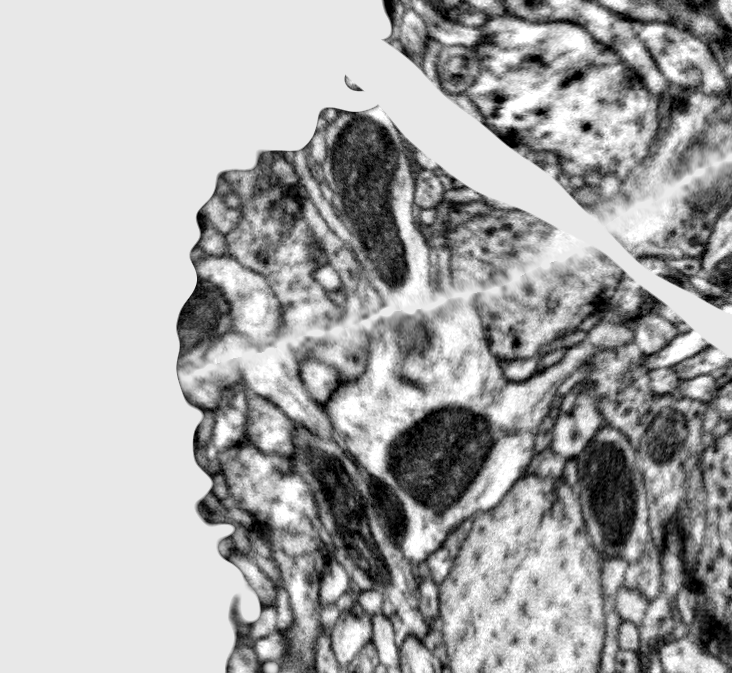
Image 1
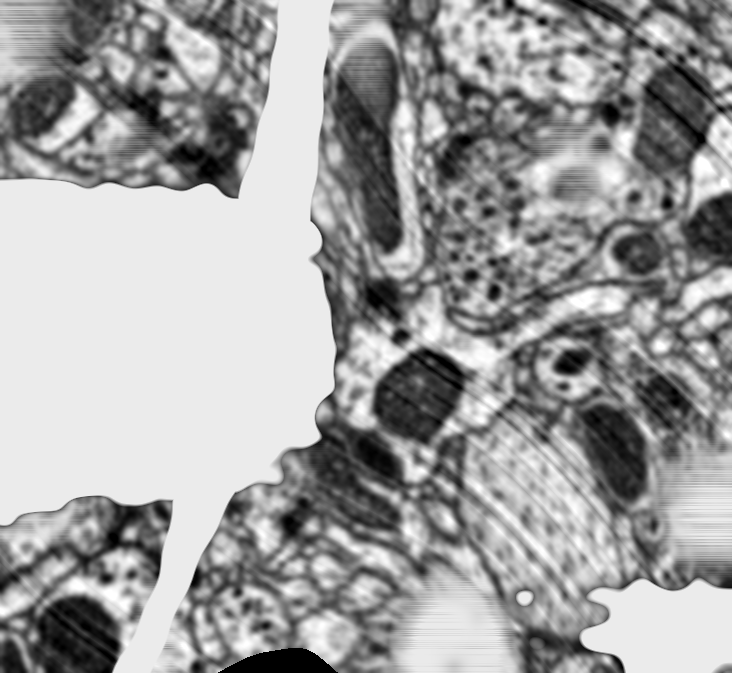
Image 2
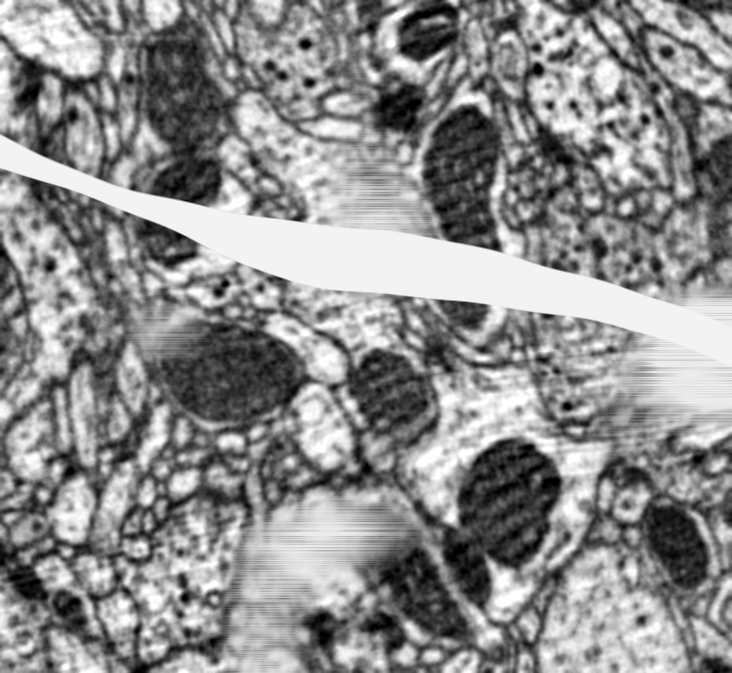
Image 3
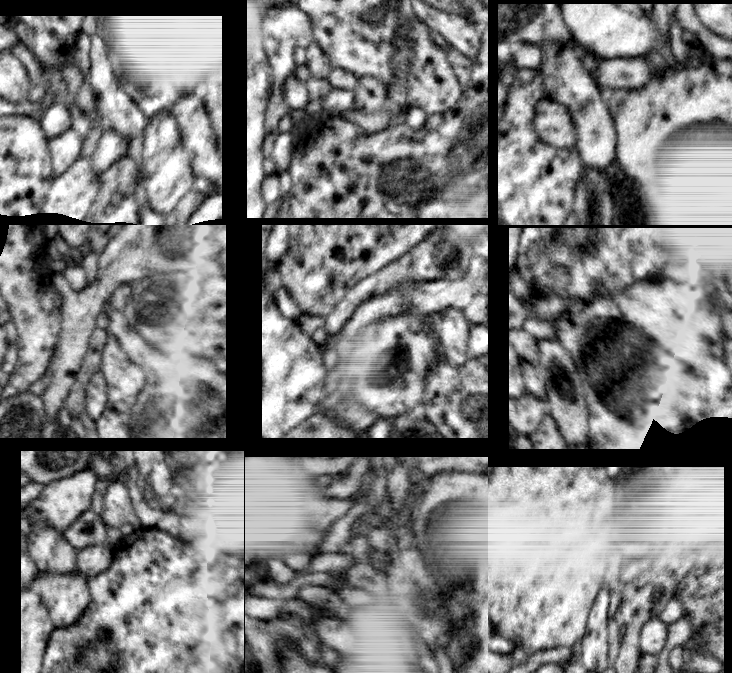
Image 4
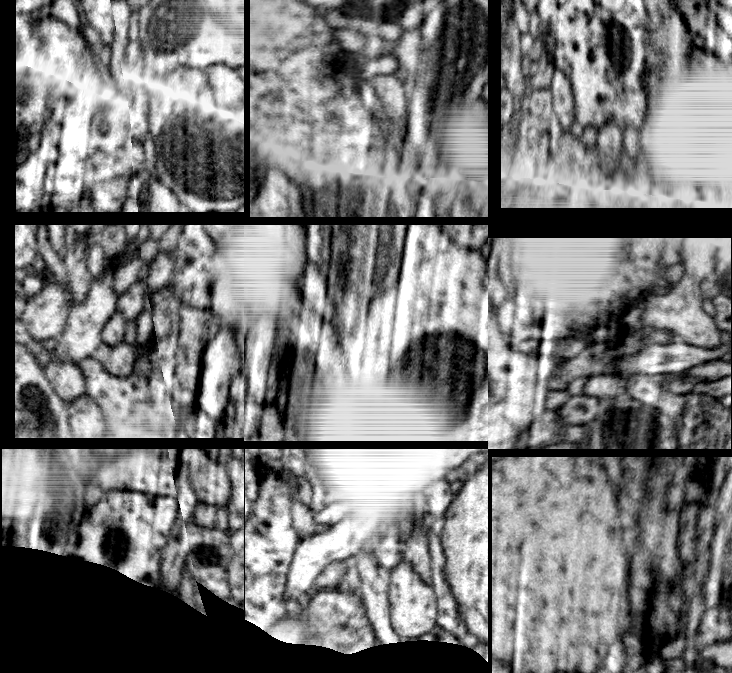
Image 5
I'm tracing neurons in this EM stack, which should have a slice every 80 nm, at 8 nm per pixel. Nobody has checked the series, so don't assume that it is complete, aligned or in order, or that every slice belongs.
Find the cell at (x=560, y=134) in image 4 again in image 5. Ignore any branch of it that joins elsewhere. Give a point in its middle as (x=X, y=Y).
(x=261, y=355)

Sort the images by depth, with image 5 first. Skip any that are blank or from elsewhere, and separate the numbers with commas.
5, 3, 1, 2, 4

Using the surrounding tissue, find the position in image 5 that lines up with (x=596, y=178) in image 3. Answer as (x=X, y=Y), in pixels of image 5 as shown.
(x=576, y=82)

